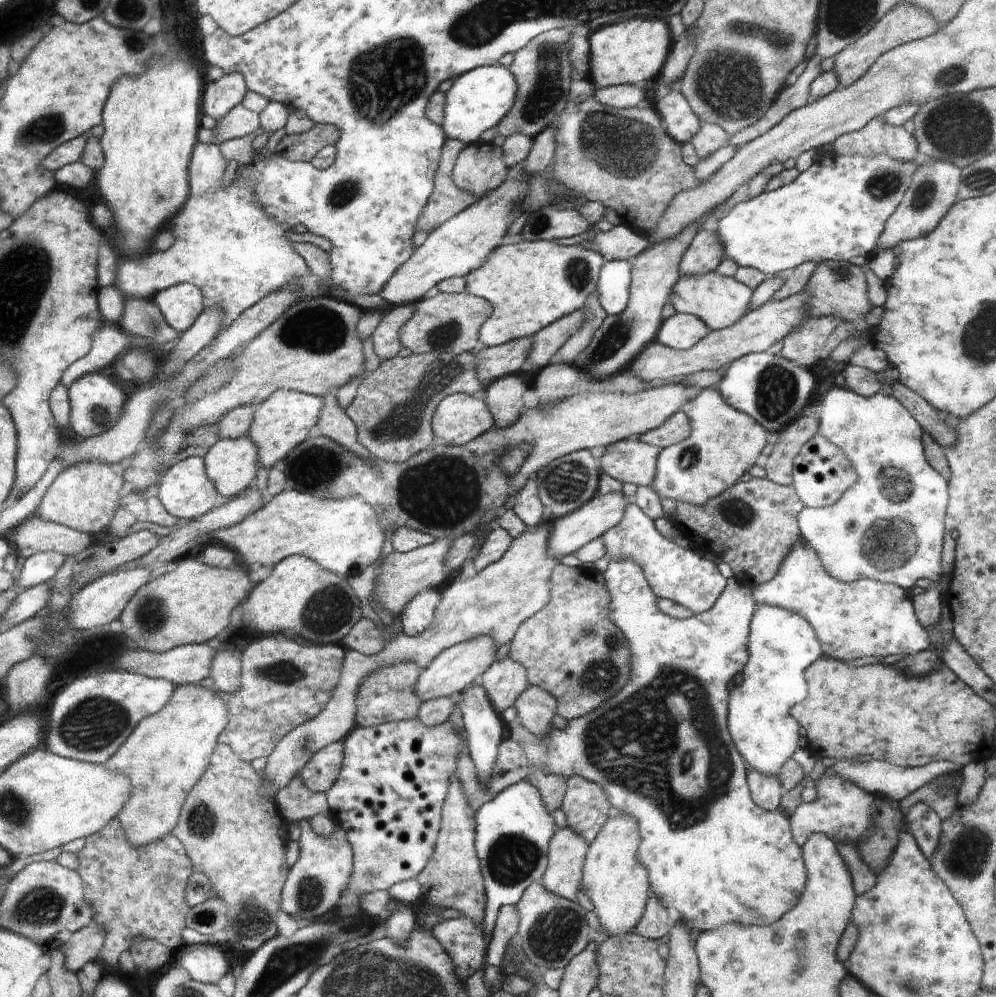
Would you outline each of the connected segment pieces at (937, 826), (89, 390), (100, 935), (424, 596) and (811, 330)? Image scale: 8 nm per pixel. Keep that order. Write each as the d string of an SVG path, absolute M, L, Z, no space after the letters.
M923 804L910 807L904 812L904 818L930 861L941 847L943 820L940 820L939 814L934 809L927 810Z
M92 373L80 378L69 388L73 406L72 427L76 433L86 439L97 437L114 428L123 418L127 406L127 393L104 374Z
M98 923L75 932L60 948L66 953L67 967L76 974L89 962L100 960L107 939L107 930Z
M424 588L421 593L418 593L407 604L404 612L401 612L400 618L404 634L415 637L428 630L435 620L441 598L441 589Z
M836 315L820 318L804 317L803 321L793 328L782 339L780 357L797 362L801 367L808 367L827 355L826 340L843 321Z

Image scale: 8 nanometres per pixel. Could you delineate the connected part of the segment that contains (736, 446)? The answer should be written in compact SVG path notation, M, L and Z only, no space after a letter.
M706 387L696 392L691 401L692 408L687 415L692 432L682 443L659 451L652 490L660 499L670 498L700 506L740 482L742 474L750 470L750 464L756 464L762 448L766 446L766 432L759 421L742 414L738 408L728 406L715 387Z

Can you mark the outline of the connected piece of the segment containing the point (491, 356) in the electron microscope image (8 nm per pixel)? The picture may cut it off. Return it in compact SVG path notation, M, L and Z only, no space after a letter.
M532 337L509 340L495 347L482 346L475 354L477 377L487 385L496 379L522 373L532 346Z

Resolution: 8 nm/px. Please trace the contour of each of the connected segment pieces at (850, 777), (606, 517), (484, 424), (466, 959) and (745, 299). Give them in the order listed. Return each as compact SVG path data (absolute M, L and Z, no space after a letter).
M841 760L840 762L836 762L835 765L826 771L828 772L828 775L836 775L845 781L853 782L865 791L876 794L876 796L883 796L888 798L888 800L899 802L909 794L912 794L915 790L926 786L932 781L957 774L963 767L964 766L960 766L960 764L952 762L951 760L935 761L928 763L923 767L894 766L894 764L884 761L852 764L850 761Z
M623 492L610 493L604 496L592 497L574 512L552 518L553 532L549 539L549 553L558 560L568 556L568 554L574 554L585 544L601 537L606 531L616 526L625 515L627 506L632 503L630 497L626 497Z
M454 393L439 404L433 428L446 445L459 447L490 431L494 419L484 399L468 393Z
M460 917L446 919L433 929L435 937L453 958L457 975L464 981L485 968L489 944L485 924L485 921Z
M705 272L701 275L684 275L672 292L671 299L678 313L697 316L707 324L710 330L718 330L733 325L750 310L754 290L734 277L722 276L717 272Z

